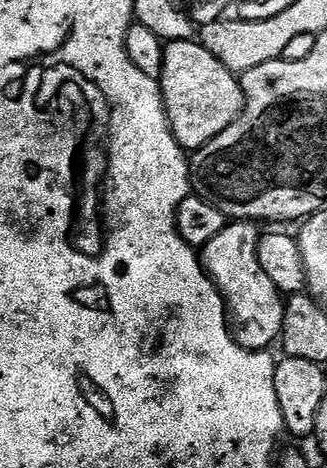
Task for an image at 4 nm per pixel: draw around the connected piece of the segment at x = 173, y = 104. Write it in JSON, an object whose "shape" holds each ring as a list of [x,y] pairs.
{"shape":[[[191,40],[189,42],[167,42],[165,43],[164,68],[160,85],[162,87],[162,99],[166,105],[166,115],[170,121],[170,131],[176,136],[176,140],[187,152],[199,150],[208,140],[220,136],[228,124],[232,124],[240,116],[242,105],[246,103],[242,95],[242,84],[239,75],[229,70],[208,48],[204,48],[201,41]]]}

